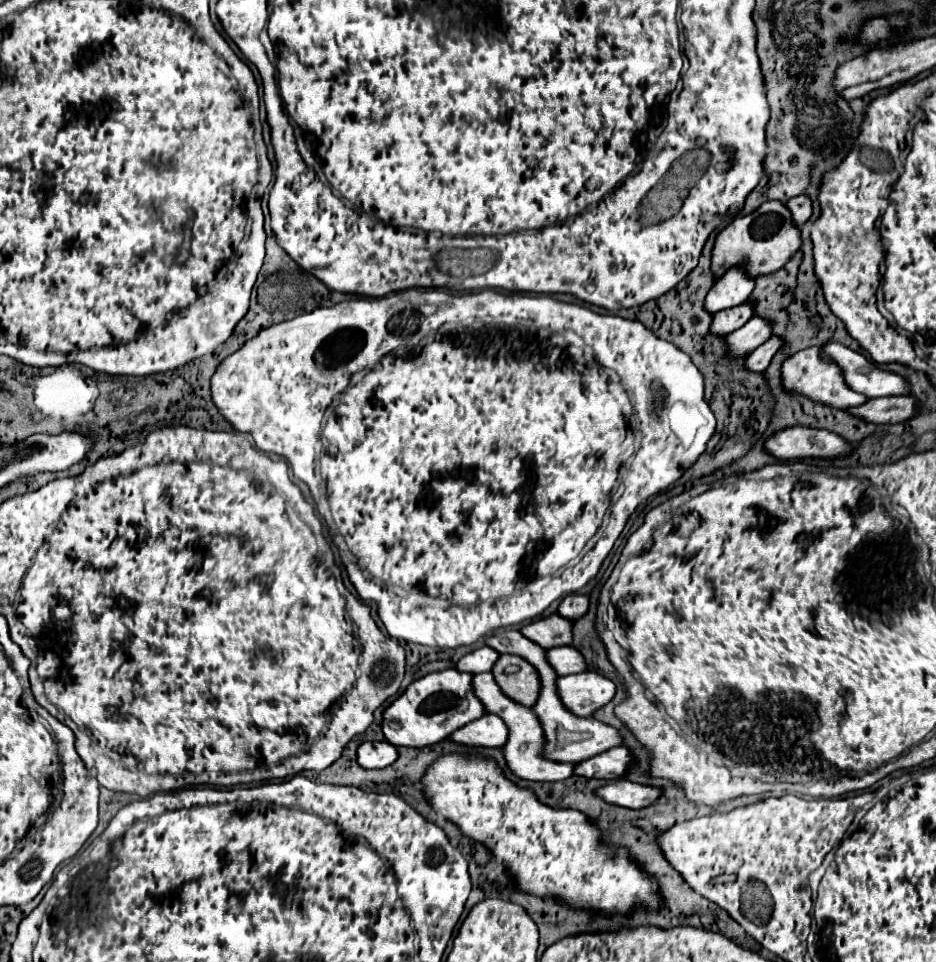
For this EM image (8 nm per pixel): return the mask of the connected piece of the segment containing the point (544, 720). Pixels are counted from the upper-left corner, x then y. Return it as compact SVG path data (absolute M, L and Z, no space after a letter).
M552 681L548 687L540 685L540 697L532 707L534 707L534 715L544 731L544 741L546 741L544 743L544 757L550 761L578 763L578 761L584 761L592 755L598 755L610 747L616 747L622 741L614 727L600 723L596 719L590 719L590 717L578 719L578 717L572 717L572 713L564 711L558 697L556 697L556 691L552 689Z

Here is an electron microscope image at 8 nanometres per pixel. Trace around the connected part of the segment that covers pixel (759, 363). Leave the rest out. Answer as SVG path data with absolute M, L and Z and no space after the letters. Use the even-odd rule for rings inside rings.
M780 337L768 339L768 341L762 343L754 353L748 355L748 359L744 361L744 367L746 367L748 371L762 373L762 371L770 365L770 359L772 359L774 353L780 349L780 345L782 345L782 339L780 339Z

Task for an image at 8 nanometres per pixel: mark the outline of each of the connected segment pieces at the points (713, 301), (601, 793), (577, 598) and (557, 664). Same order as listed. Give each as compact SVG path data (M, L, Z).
M726 273L720 281L712 285L712 289L706 295L704 309L714 315L718 311L742 305L748 299L748 293L752 293L754 281L748 281L748 277L740 277L738 273Z
M616 781L616 783L608 783L600 789L596 789L596 795L610 805L620 805L626 809L644 809L660 797L660 791L656 787L648 787L648 785Z
M568 595L562 599L558 607L558 615L562 615L568 621L580 619L588 611L588 597L586 595Z
M572 645L548 649L546 661L552 665L556 675L574 675L580 671L586 671L584 659L580 657L580 653L576 653L576 649L572 649Z

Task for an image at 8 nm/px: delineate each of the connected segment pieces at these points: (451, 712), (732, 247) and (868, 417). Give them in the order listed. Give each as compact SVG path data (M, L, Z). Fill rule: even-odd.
M456 669L430 673L406 687L406 691L392 701L382 713L382 733L394 747L426 747L446 739L456 729L476 721L484 715L484 707L472 693L472 675Z
M768 201L762 203L754 213L746 217L736 217L728 227L724 227L714 243L712 249L712 275L714 279L720 279L728 269L740 267L746 271L750 279L756 279L760 275L768 275L784 267L788 257L800 249L800 229L792 225L790 213L784 203L780 201Z
M892 395L892 397L870 399L868 405L848 407L846 411L868 423L884 425L884 423L896 423L896 421L908 421L908 417L916 413L916 401L912 401L912 397Z

